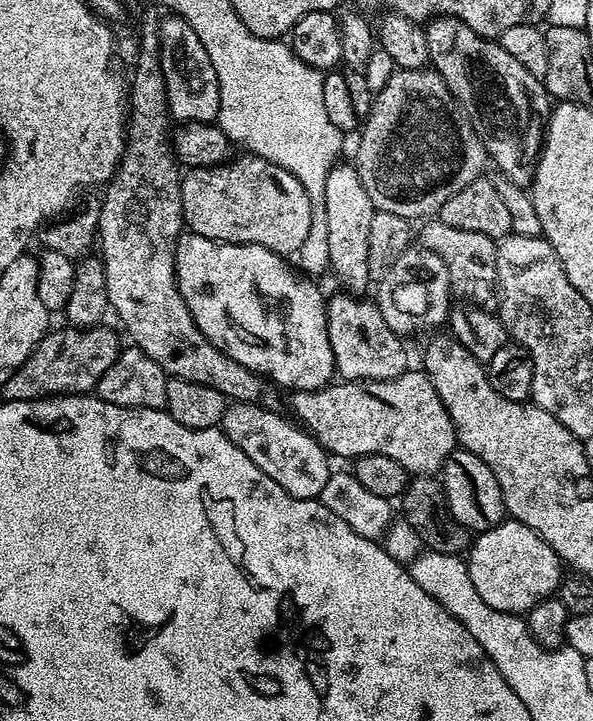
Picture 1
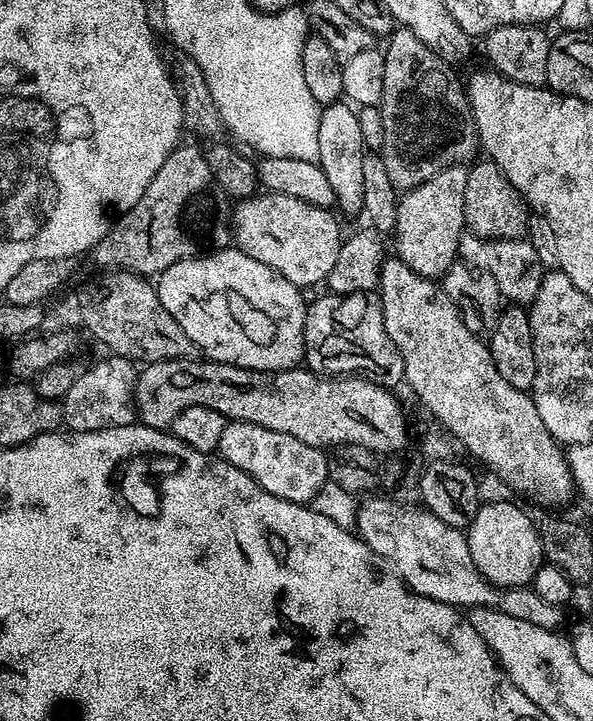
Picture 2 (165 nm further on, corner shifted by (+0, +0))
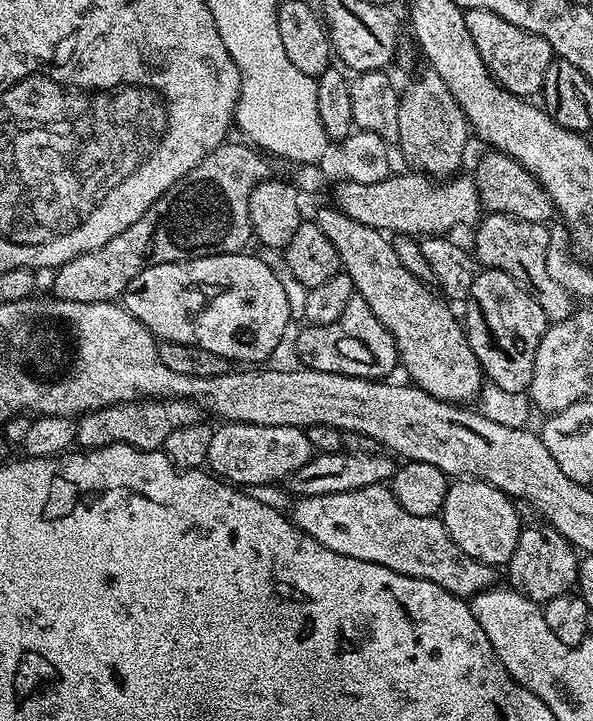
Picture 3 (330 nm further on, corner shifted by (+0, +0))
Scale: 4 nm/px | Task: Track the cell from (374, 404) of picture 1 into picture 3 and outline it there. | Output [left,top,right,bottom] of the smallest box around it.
[76,400,205,450]

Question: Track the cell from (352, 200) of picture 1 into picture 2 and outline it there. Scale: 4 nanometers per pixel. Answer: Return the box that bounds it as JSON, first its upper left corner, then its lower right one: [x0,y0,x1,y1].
[318,102,364,212]

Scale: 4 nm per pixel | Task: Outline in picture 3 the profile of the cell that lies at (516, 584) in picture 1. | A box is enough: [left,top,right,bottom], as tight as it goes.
[442,478,522,566]

